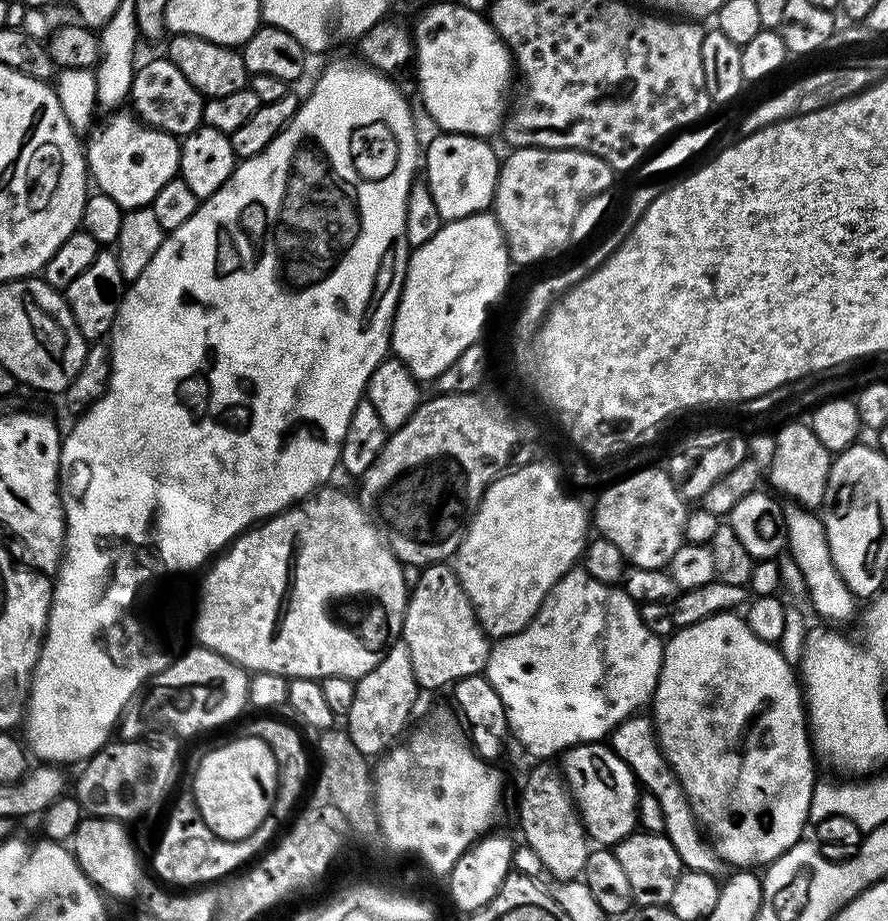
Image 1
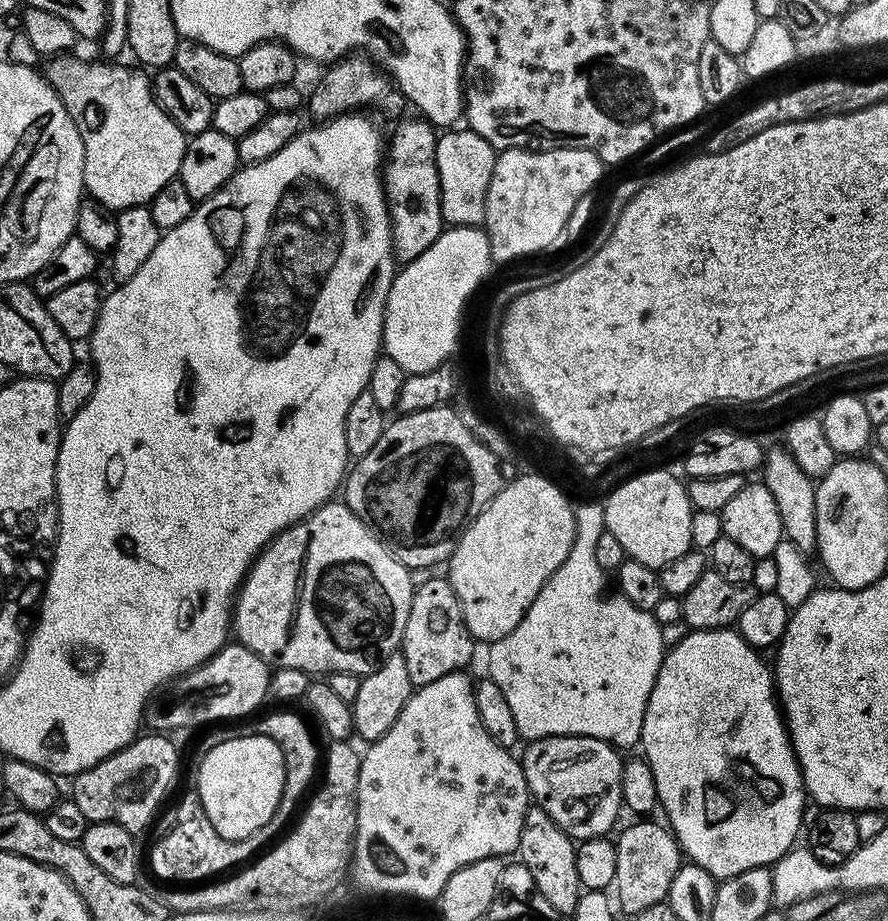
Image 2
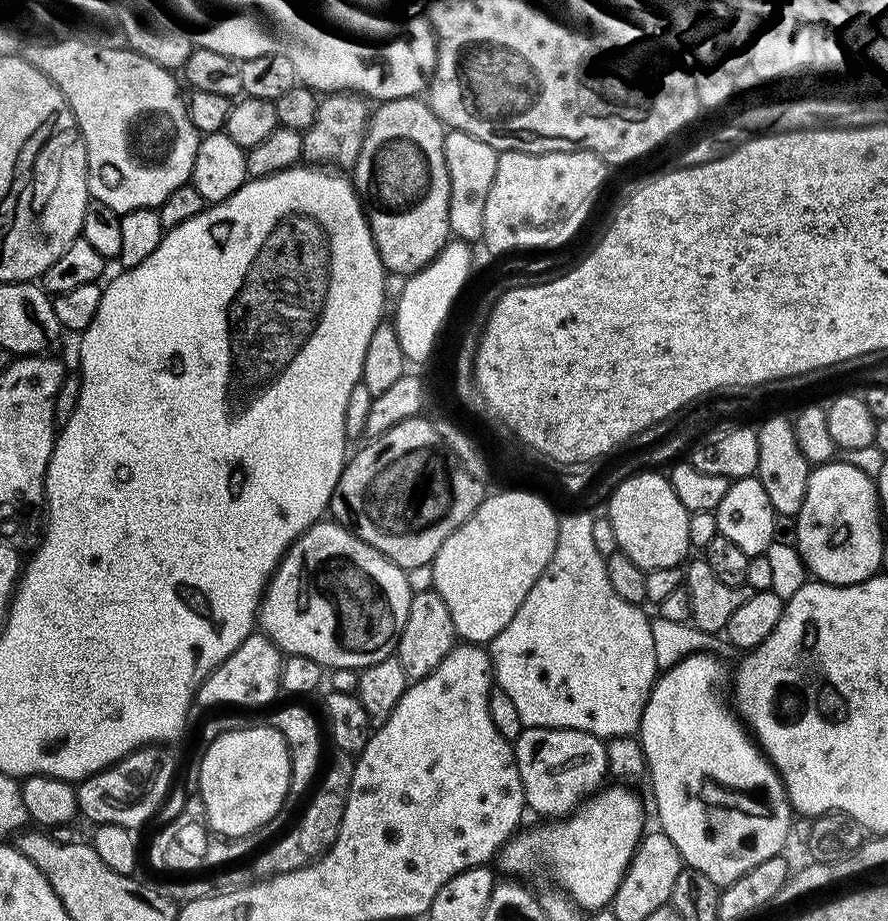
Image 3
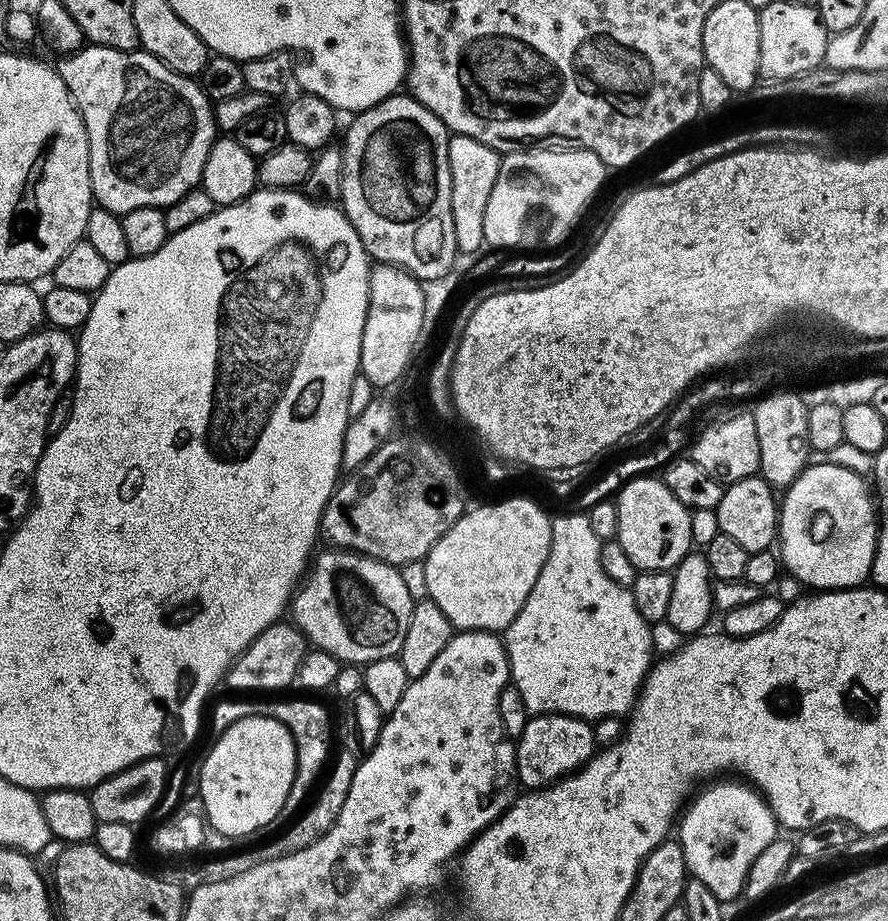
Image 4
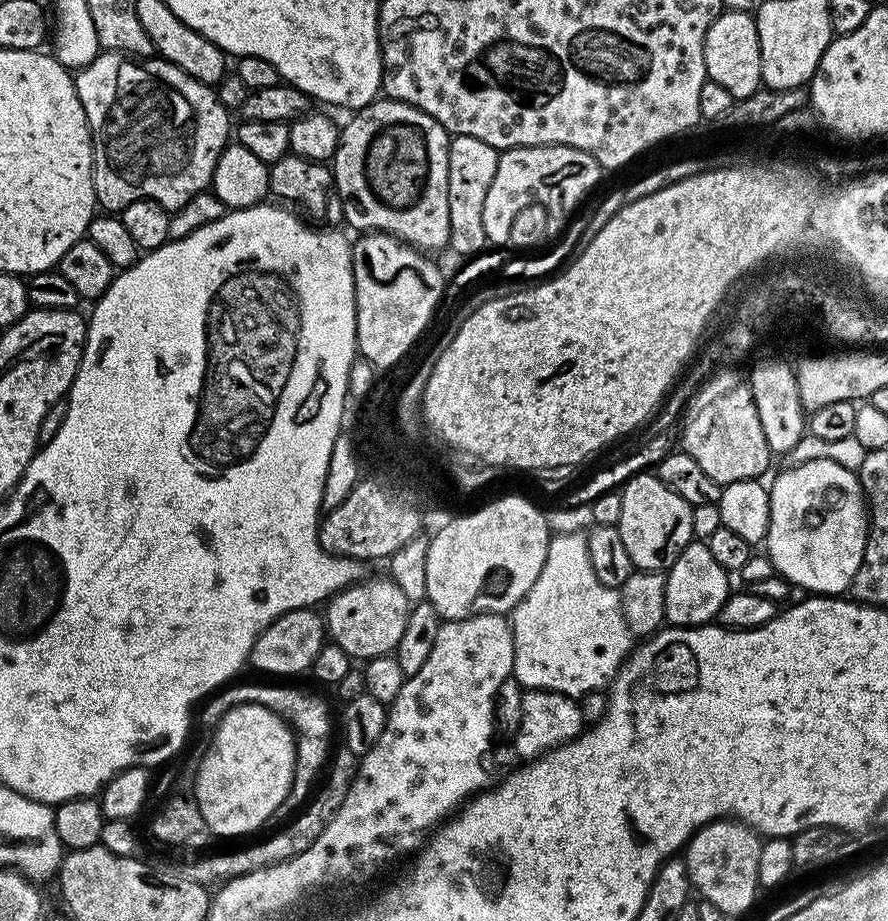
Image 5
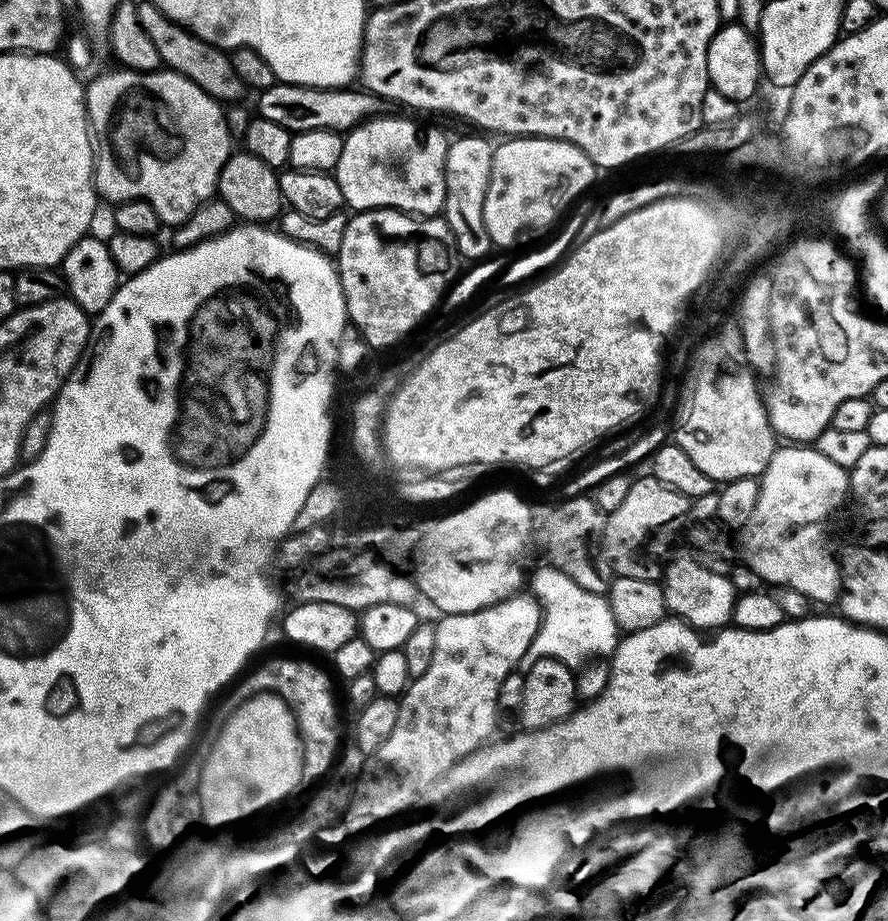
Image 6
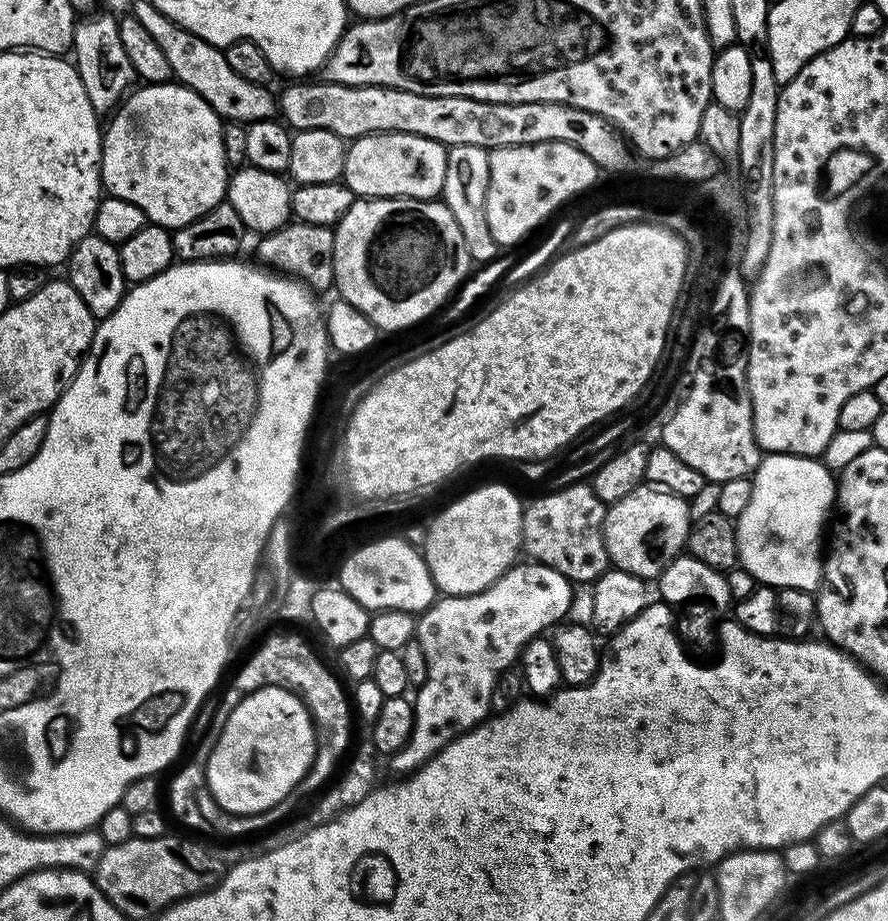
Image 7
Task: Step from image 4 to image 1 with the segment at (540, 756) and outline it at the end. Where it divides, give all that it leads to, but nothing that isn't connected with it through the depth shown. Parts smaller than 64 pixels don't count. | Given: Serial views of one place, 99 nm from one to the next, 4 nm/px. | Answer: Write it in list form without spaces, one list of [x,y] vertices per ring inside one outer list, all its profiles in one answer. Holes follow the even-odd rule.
[[[607,743],[576,744],[565,748],[559,757],[558,767],[589,841],[596,843],[597,840],[600,846],[614,846],[631,832],[637,831],[638,781],[628,763],[618,758]]]

